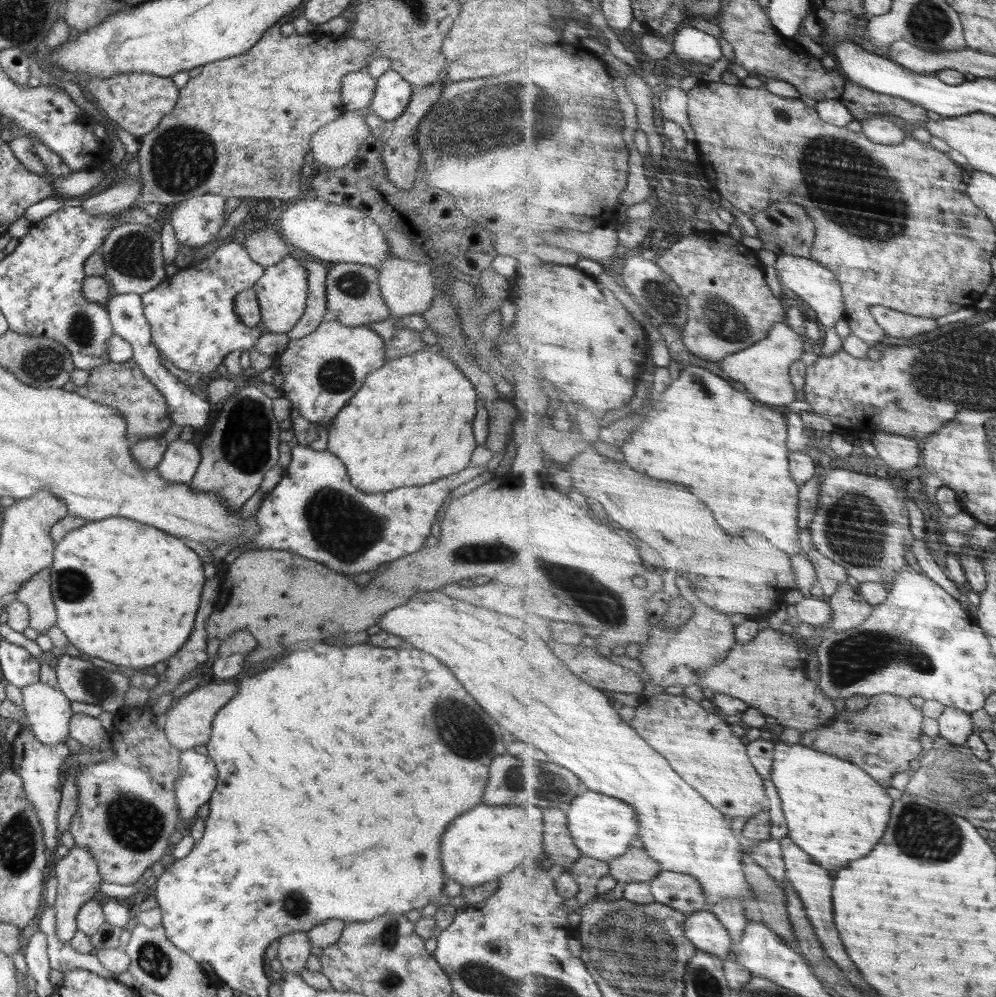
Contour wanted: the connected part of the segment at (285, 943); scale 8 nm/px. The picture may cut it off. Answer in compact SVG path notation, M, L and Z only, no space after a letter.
M293 932L282 935L275 943L283 973L298 973L306 969L311 942L306 933Z

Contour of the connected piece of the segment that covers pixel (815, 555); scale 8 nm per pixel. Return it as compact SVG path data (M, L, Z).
M814 547L811 552L808 552L809 560L814 562L818 571L818 585L824 590L825 597L829 598L838 592L840 586L848 582L849 572L845 566L831 560L819 551Z

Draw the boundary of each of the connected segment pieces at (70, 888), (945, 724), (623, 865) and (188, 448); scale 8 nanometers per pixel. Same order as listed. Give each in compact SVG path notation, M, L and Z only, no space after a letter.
M82 846L72 847L67 856L60 858L54 866L53 872L56 873L58 879L58 890L55 900L55 926L58 940L70 943L72 937L78 930L76 924L76 915L79 908L96 896L99 891L99 885L103 882L98 873L98 862L94 860L94 856L90 854L88 848Z
M947 707L944 714L942 714L940 721L941 733L944 737L950 739L950 741L956 745L967 745L970 737L979 731L971 713L956 707Z
M639 844L632 845L626 854L612 859L609 863L611 876L626 885L632 882L651 884L664 871L662 864L650 858L648 850Z
M176 439L168 443L168 448L156 467L158 476L166 482L190 484L201 461L201 454L196 439Z

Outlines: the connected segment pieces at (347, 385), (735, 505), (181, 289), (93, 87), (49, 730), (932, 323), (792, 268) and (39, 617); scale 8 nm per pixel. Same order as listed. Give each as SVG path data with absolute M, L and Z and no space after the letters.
M331 316L327 317L315 332L308 334L305 338L291 340L282 353L272 358L272 367L282 374L282 380L284 380L282 387L279 388L282 397L290 401L302 418L323 428L330 426L342 407L346 406L349 399L356 394L366 374L380 368L387 360L384 342L376 332L369 330L366 326L343 326L337 321Z
M690 365L681 371L678 380L664 394L660 394L656 410L644 418L640 430L634 430L621 449L626 462L638 472L694 488L694 492L714 510L728 534L736 536L754 528L766 534L778 548L795 556L802 551L801 487L794 480L791 450L786 440L788 420L784 413L758 404L754 406L752 398L740 392L730 380L702 366Z
M231 240L220 243L208 257L201 262L180 268L174 276L158 284L153 290L140 296L143 312L151 331L151 339L156 348L180 370L192 374L212 374L224 357L234 350L250 350L256 339L264 332L263 329L252 330L242 324L234 312L234 300L242 290L249 290L263 276L265 267L252 261L242 244Z
M140 72L114 74L112 78L90 78L87 88L109 121L127 140L139 139L154 130L162 118L172 112L179 97L179 88L171 78Z
M35 682L21 688L21 707L34 736L47 746L64 744L70 736L71 700L58 688Z
M872 306L871 310L883 334L890 337L908 339L932 332L939 327L935 318L918 318L918 316L904 314L886 306Z
M784 255L779 257L778 263L775 265L778 276L783 285L790 291L796 293L803 299L807 306L816 310L819 320L827 328L835 328L838 320L847 317L845 294L842 294L842 284L836 278L836 274L830 267L817 262L812 258L804 258L796 255Z
M49 568L40 570L24 581L12 597L28 607L30 628L46 634L52 625L56 625L57 614L52 600Z

